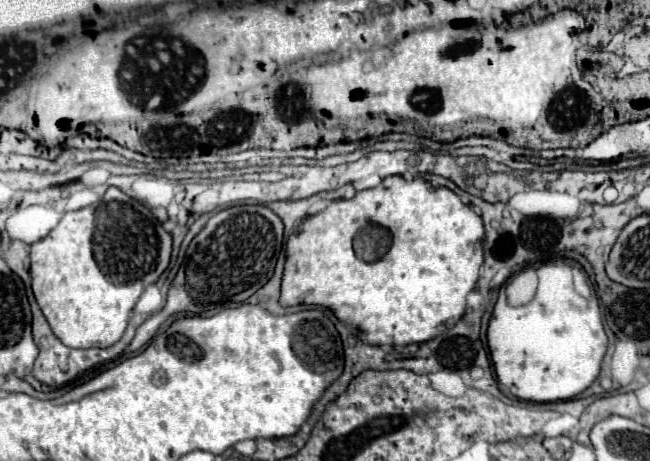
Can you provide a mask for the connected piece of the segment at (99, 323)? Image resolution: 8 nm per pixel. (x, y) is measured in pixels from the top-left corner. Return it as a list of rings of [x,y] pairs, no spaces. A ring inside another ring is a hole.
[[[108,188],[98,204],[68,212],[46,238],[32,244],[32,290],[54,334],[66,346],[108,348],[122,338],[140,294],[162,276],[170,264],[170,256],[172,236],[162,228],[158,218],[142,202],[118,188]]]

